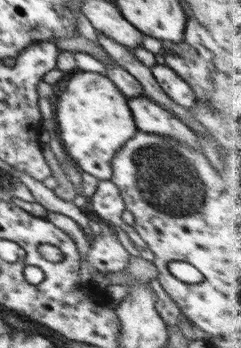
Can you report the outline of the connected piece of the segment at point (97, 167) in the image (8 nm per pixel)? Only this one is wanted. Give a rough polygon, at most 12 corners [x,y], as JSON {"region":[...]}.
{"region":[[76,70],[53,98],[57,132],[81,171],[111,180],[138,130],[104,74]]}

